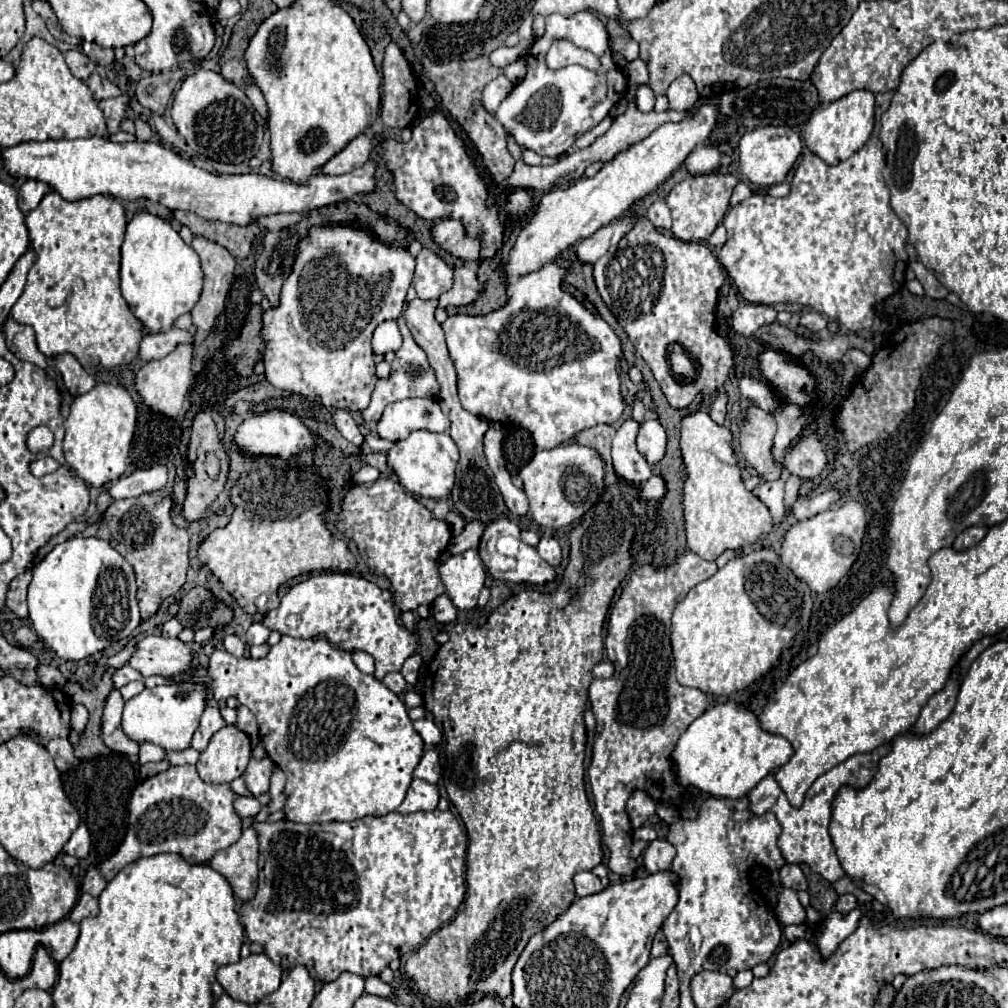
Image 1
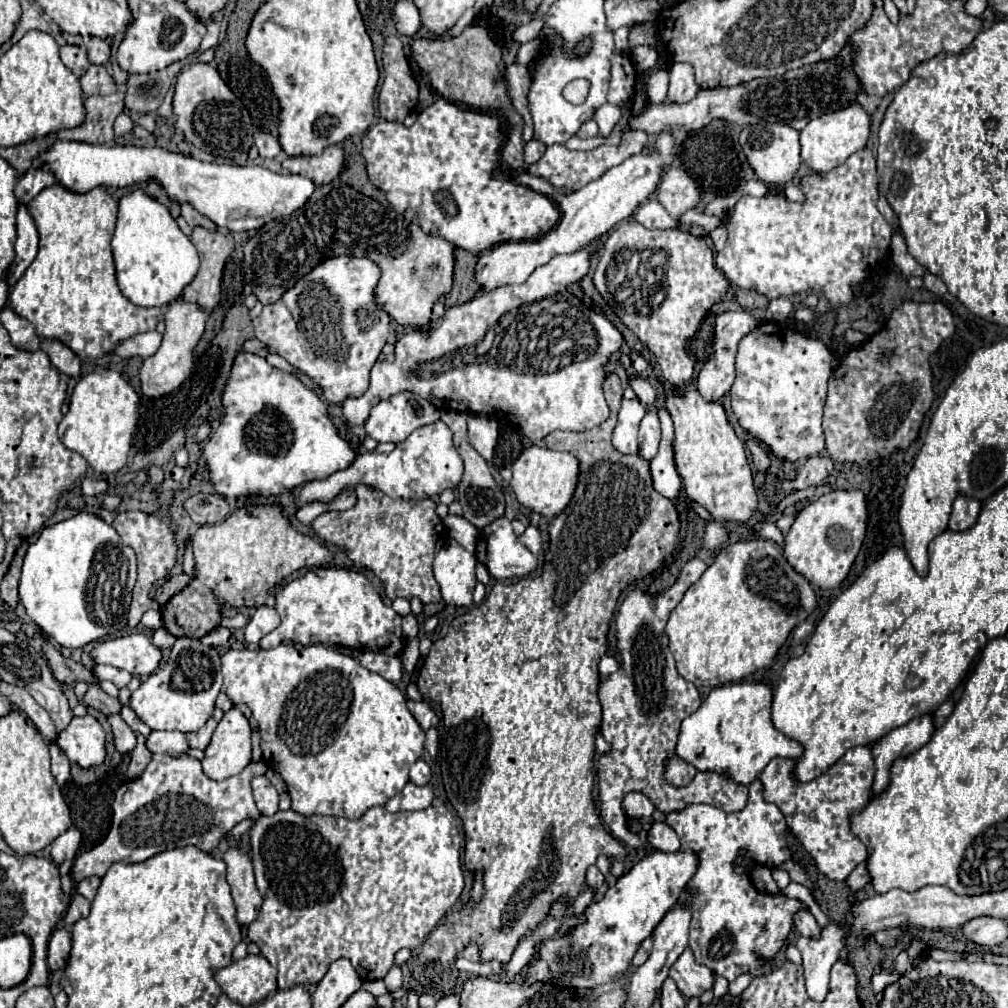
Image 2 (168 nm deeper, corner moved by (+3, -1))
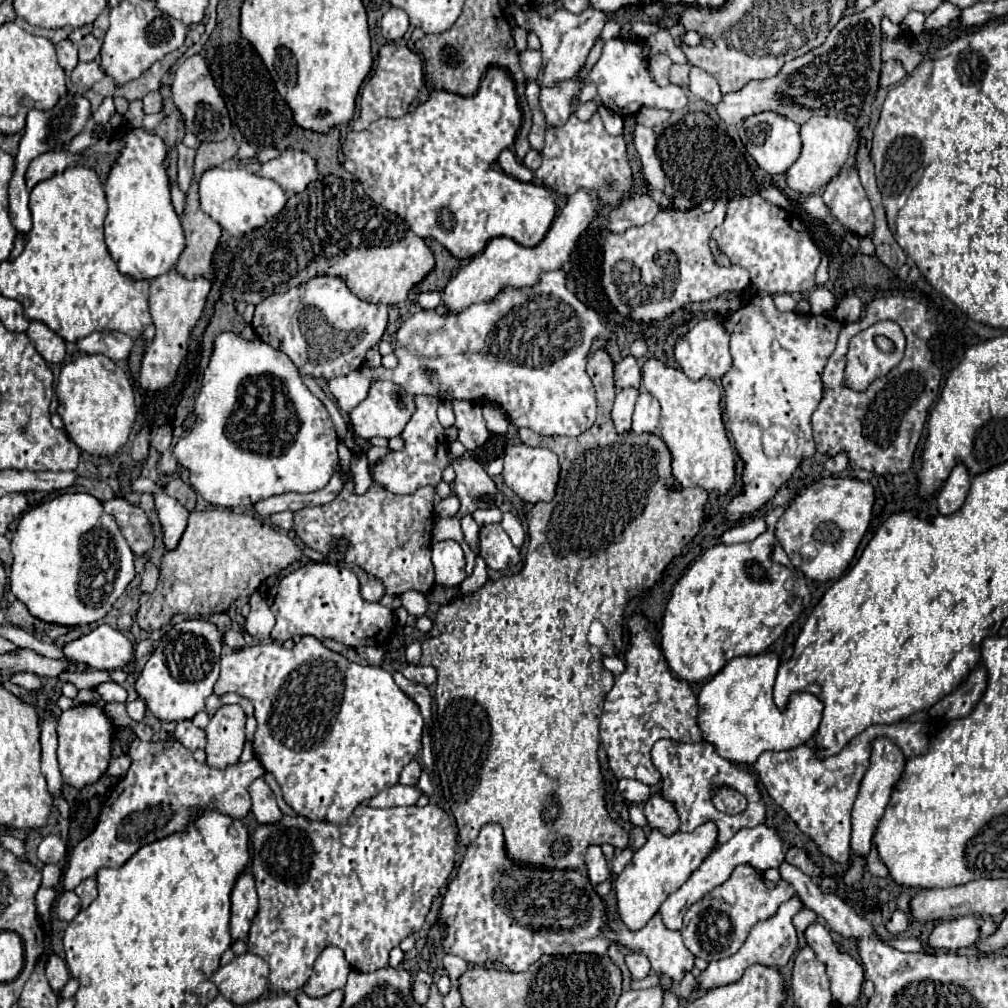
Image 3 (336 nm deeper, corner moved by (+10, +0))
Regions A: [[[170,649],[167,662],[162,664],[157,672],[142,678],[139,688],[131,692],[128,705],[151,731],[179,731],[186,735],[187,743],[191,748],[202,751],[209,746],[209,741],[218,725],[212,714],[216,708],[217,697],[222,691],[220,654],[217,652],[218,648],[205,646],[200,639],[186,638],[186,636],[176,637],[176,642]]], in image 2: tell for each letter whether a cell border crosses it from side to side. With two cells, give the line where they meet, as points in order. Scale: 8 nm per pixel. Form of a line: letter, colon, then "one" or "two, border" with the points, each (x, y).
A: two, border (211, 717), (200, 728), (185, 734)

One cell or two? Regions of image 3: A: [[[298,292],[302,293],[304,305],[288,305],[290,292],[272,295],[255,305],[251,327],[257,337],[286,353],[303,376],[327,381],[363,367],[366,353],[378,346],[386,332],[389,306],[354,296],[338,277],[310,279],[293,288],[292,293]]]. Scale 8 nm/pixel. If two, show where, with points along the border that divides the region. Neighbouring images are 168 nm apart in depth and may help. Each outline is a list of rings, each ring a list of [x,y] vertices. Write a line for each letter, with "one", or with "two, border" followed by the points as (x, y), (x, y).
A: one

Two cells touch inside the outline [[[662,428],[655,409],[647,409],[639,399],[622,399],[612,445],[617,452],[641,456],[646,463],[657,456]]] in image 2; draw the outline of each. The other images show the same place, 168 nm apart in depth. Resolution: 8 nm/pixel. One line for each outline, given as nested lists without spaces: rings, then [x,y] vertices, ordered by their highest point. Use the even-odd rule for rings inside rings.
[[[622,399],[612,435],[613,448],[620,454],[638,455],[638,431],[645,413],[647,406],[639,399]]]
[[[647,409],[638,431],[638,456],[646,463],[657,456],[662,438],[662,428],[655,409]]]

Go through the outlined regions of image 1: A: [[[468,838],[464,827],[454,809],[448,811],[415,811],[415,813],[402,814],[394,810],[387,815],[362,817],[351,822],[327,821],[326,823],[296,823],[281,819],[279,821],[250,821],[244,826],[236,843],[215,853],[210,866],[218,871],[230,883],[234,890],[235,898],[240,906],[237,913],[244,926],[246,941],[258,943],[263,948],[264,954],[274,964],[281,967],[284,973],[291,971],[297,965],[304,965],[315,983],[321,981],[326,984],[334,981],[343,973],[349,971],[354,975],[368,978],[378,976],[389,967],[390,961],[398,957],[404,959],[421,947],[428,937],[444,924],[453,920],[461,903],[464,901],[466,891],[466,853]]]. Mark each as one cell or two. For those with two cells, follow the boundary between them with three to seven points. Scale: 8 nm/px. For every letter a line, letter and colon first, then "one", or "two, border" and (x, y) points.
A: two, border (249, 823), (256, 835), (258, 845), (258, 884), (255, 894), (241, 904)

